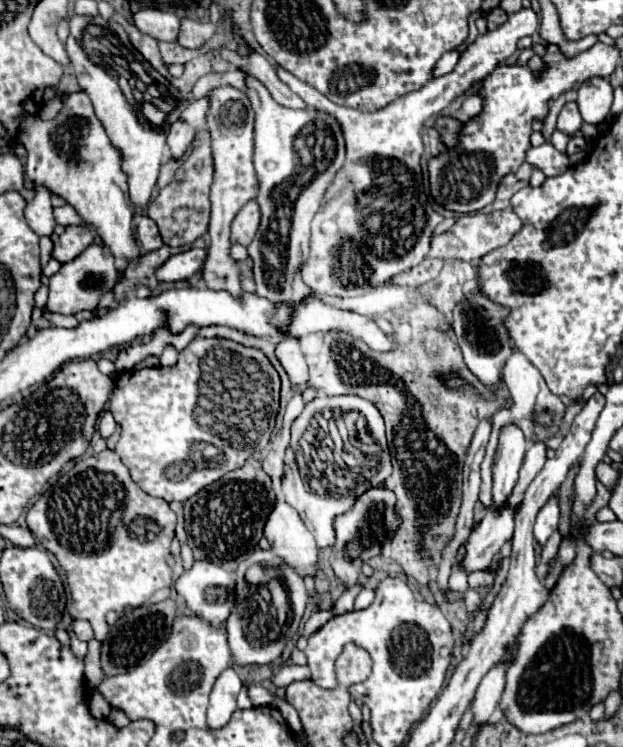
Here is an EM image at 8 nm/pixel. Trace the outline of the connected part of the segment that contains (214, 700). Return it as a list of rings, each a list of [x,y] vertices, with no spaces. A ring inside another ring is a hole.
[[[226,668],[218,678],[210,694],[210,704],[208,704],[208,718],[206,724],[210,730],[222,728],[232,712],[236,710],[236,696],[242,688],[242,680],[232,668]]]

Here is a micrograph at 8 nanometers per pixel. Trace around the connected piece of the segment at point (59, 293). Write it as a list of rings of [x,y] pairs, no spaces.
[[[92,244],[80,256],[76,256],[72,262],[62,264],[60,272],[56,272],[50,278],[50,296],[48,296],[46,308],[50,312],[60,312],[60,314],[76,314],[80,310],[96,310],[102,294],[112,290],[114,284],[116,284],[114,256],[106,254],[104,246]]]

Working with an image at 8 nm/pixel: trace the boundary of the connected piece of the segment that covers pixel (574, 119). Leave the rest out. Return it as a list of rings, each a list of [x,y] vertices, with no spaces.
[[[568,102],[564,104],[562,112],[558,114],[558,124],[556,128],[564,134],[576,134],[580,128],[582,128],[582,118],[580,118],[580,112],[578,112],[578,106],[574,102]]]

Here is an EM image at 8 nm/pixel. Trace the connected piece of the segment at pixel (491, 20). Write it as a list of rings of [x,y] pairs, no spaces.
[[[494,8],[488,16],[486,16],[486,20],[488,20],[488,30],[496,30],[498,26],[502,26],[504,22],[506,22],[506,12],[502,10],[502,8]]]

